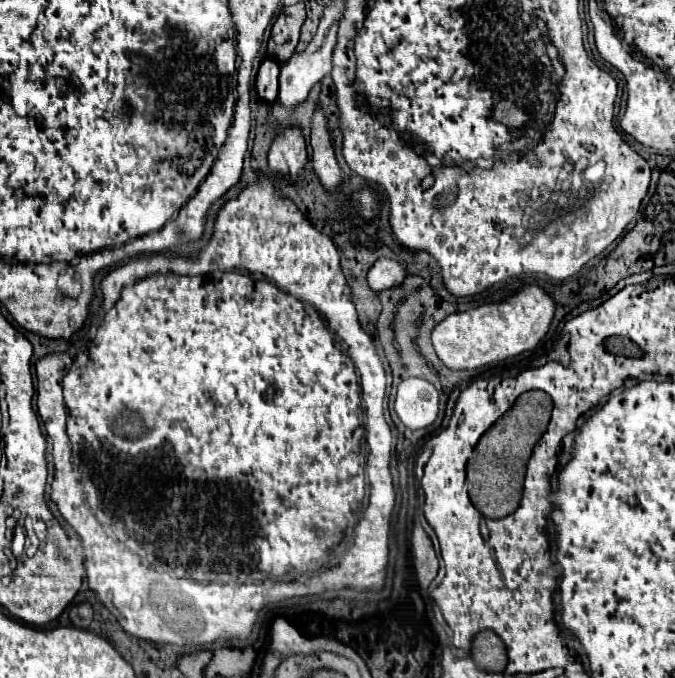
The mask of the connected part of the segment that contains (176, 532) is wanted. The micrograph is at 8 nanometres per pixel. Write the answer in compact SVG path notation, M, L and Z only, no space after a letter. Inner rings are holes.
M258 173L258 181L254 185L246 187L238 195L238 199L228 201L220 209L216 225L214 225L212 241L208 243L208 247L204 247L198 253L196 263L184 261L184 259L170 259L168 255L140 257L122 267L109 270L102 281L101 290L103 293L102 311L104 313L108 311L108 313L98 329L92 349L80 351L80 355L76 357L74 363L72 363L74 356L71 357L68 353L46 355L36 363L38 415L46 427L48 439L52 443L52 455L54 455L54 465L56 465L56 475L54 475L50 497L58 505L62 517L76 529L76 533L82 539L90 589L98 595L98 599L108 609L110 607L116 609L116 619L124 627L124 631L138 639L144 639L144 641L174 643L174 645L214 643L220 637L246 639L256 623L258 611L268 603L274 603L274 601L280 601L286 597L294 597L294 595L324 593L328 589L342 589L342 587L382 589L384 577L386 577L386 565L388 565L390 515L394 509L394 487L392 487L392 477L388 471L392 433L384 419L386 371L382 367L380 357L376 355L372 339L358 325L356 309L350 301L350 289L348 289L344 273L340 269L340 255L338 255L338 249L332 243L332 239L326 237L324 233L320 233L318 229L314 229L314 225L310 225L310 221L298 211L298 207L290 199L278 197L274 191L274 185L262 173ZM72 447L74 447L74 459L76 459L78 471L82 473L82 481L80 481L80 473L76 471L76 465L72 459Z

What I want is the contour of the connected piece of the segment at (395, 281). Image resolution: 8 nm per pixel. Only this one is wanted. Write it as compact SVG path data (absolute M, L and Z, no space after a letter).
M380 257L380 259L376 259L376 263L368 271L368 285L374 293L380 293L384 289L400 285L404 275L406 275L406 271L398 261Z

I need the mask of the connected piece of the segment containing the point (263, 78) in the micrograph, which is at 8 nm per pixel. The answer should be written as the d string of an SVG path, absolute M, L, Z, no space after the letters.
M264 59L260 65L260 71L256 75L256 93L258 99L264 99L268 105L272 105L278 97L278 73L280 67L274 59Z

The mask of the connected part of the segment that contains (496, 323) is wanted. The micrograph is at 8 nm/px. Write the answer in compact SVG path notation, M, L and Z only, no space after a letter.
M526 285L502 303L482 305L464 313L452 313L432 331L432 345L438 359L448 369L478 369L492 361L502 361L530 351L546 335L554 317L554 301L538 285Z

